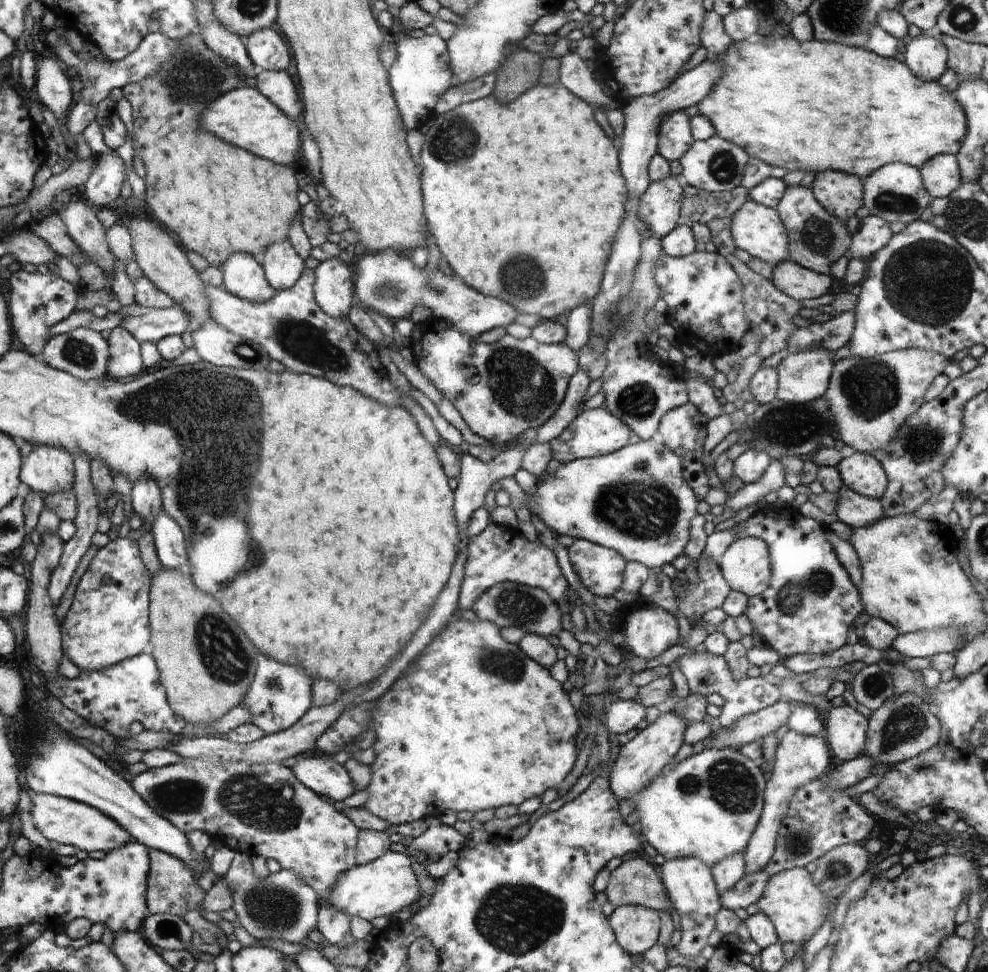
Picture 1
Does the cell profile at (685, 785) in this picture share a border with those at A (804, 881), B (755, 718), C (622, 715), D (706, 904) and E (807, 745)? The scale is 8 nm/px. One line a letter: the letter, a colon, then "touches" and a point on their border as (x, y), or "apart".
A: apart
B: touches (721, 748)
C: apart
D: touches (691, 856)
E: touches (759, 817)

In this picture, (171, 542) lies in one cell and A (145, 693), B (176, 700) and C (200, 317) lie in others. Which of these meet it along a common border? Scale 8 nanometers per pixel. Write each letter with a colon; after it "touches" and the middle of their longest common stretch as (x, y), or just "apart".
A: apart
B: touches (175, 568)
C: apart

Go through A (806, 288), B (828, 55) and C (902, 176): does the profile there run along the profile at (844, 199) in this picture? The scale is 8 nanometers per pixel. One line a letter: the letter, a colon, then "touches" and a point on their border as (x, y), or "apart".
A: apart
B: touches (841, 171)
C: touches (862, 192)

